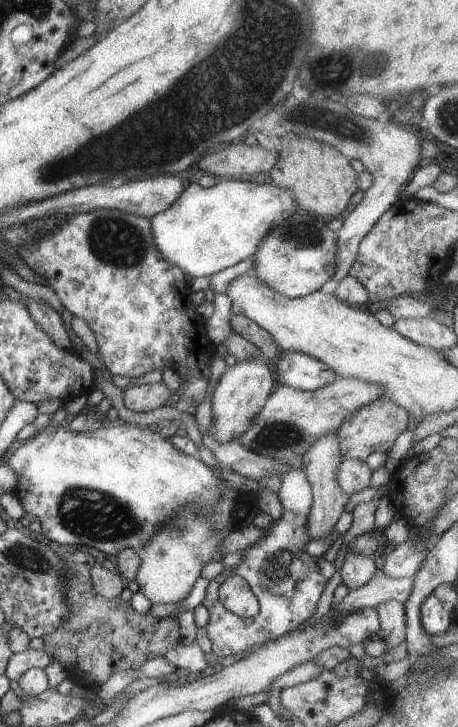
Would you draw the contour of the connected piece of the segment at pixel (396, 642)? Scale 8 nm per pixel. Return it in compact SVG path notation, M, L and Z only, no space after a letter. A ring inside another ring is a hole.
M388 601L378 605L380 634L388 649L400 646L405 640L405 608L402 603Z

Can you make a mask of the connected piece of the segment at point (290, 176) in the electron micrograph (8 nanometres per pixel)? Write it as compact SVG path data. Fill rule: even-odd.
M286 133L279 137L282 148L276 150L279 154L276 164L269 170L268 177L279 187L290 189L297 200L301 212L316 215L323 220L341 218L351 207L350 197L358 188L359 174L351 165L352 160L346 158L337 148L319 140L299 134Z

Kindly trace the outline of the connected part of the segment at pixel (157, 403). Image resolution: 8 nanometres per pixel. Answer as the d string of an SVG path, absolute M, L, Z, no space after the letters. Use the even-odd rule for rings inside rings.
M163 382L149 383L136 387L123 389L123 400L126 408L134 412L148 412L162 407L173 395Z

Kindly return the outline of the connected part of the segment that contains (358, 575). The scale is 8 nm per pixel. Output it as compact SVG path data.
M347 545L347 553L340 567L343 583L351 590L365 585L378 573L376 559L362 553L350 550Z

